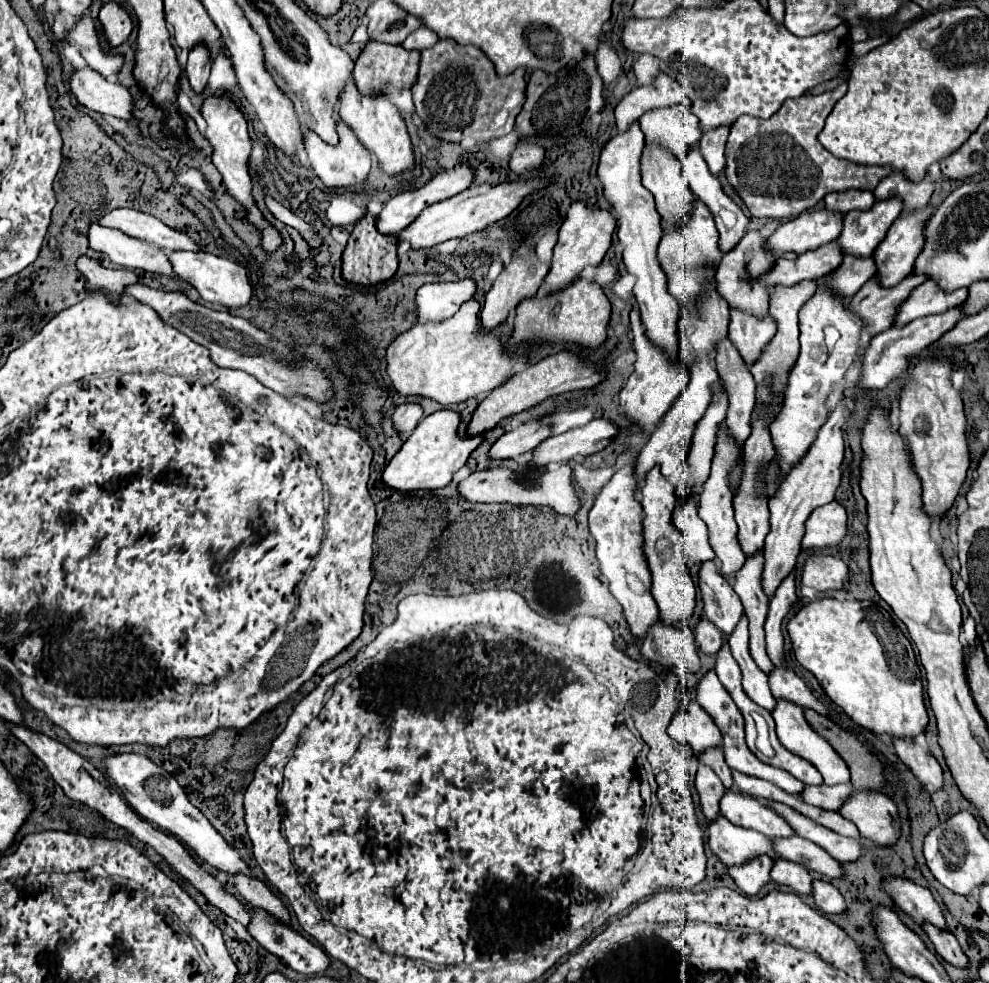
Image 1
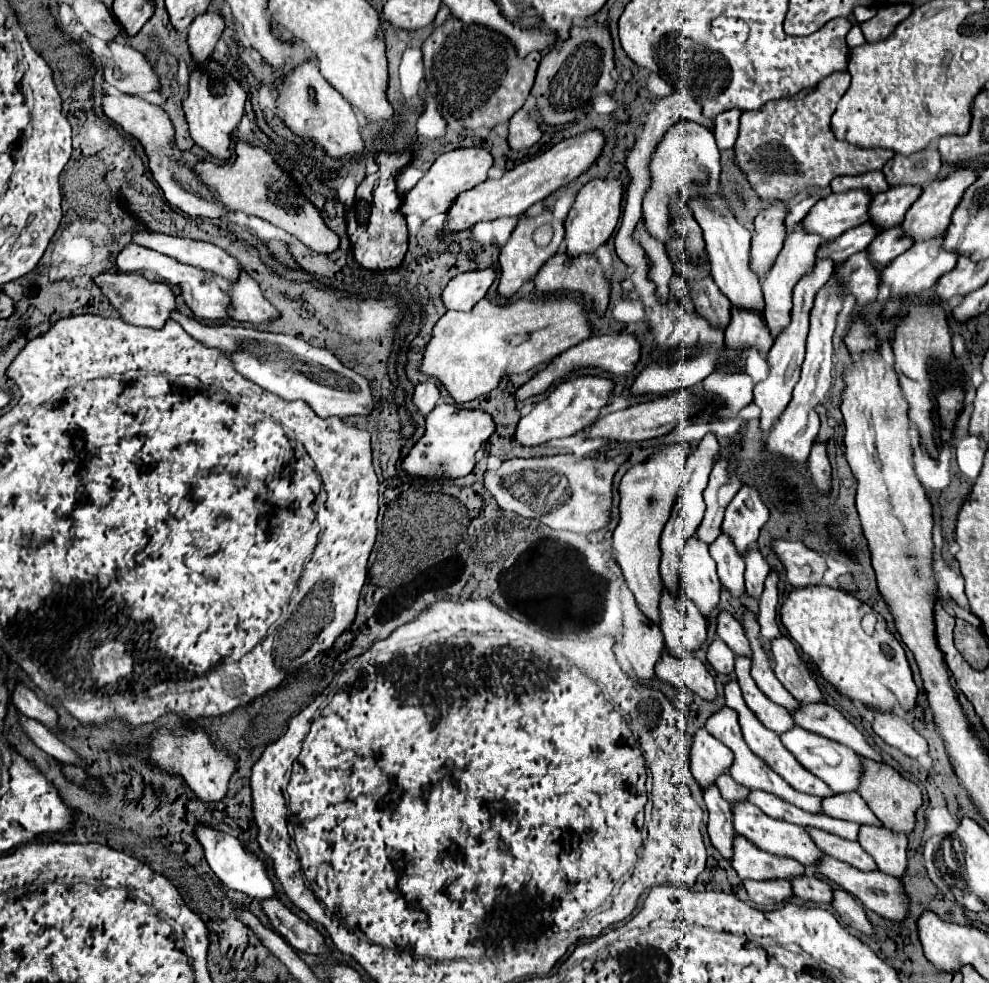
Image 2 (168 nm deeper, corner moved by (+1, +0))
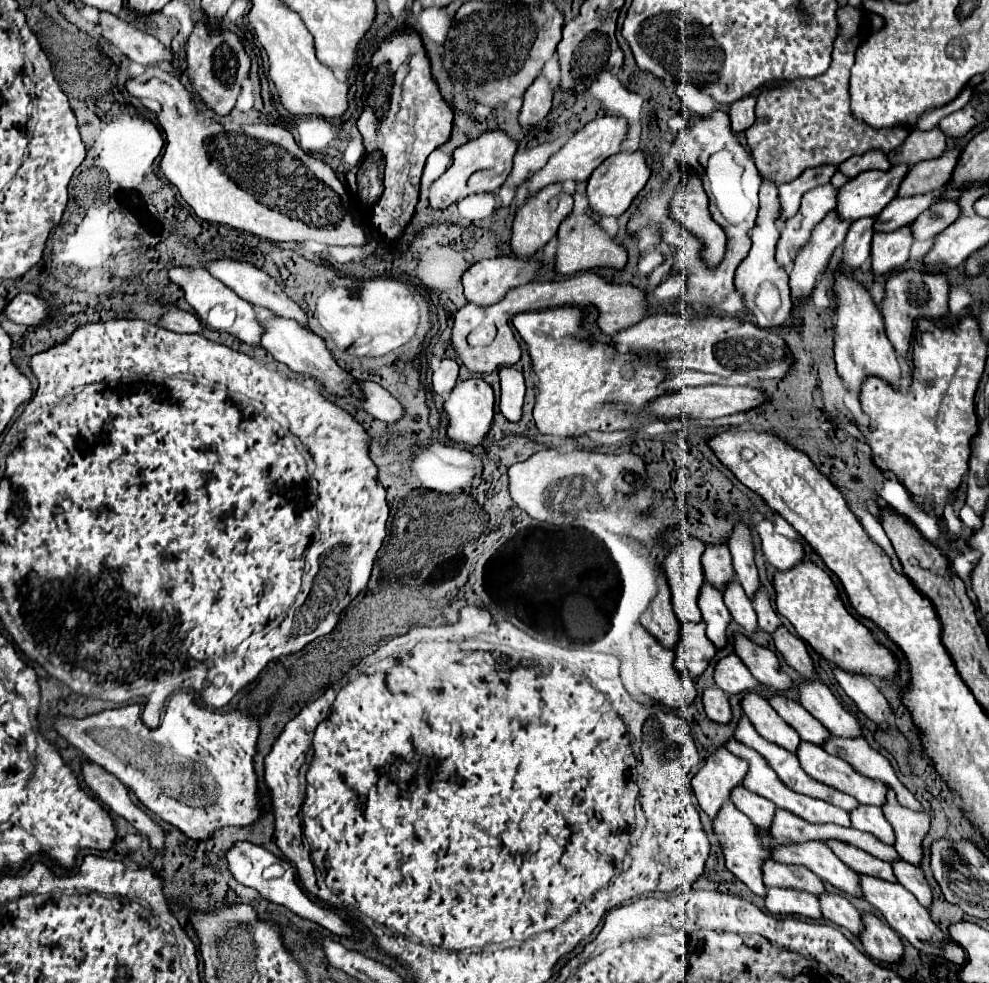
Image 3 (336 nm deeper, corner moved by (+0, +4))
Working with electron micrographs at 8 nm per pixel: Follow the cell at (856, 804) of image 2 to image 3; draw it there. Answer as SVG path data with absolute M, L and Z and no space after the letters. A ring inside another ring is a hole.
M860 805L858 809L850 811L852 827L864 833L872 833L876 839L880 839L886 845L896 843L896 835L892 831L892 825L886 821L884 813L880 807L870 807L870 805Z

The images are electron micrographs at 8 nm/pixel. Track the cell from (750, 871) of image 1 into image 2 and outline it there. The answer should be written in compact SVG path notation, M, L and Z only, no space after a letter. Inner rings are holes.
M751 879L743 881L743 887L749 893L749 899L757 905L771 905L785 901L793 895L791 883L787 879L767 879L767 883L755 883Z

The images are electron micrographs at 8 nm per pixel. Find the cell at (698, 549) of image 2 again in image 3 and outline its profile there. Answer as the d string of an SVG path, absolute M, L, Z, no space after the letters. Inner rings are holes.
M704 583L700 599L698 599L698 607L702 611L702 619L706 623L706 635L708 639L714 643L714 647L724 649L728 645L728 635L726 635L726 627L732 621L732 615L728 611L728 607L722 601L722 595L712 589L708 583Z

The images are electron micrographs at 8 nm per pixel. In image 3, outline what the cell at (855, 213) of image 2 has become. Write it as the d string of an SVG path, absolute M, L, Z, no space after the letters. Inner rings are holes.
M890 167L888 171L864 171L840 187L836 211L850 221L878 215L892 199L908 167Z

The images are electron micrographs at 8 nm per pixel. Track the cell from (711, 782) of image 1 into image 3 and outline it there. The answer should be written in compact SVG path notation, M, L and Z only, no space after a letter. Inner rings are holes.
M726 803L720 809L718 817L714 819L714 833L716 833L716 837L718 837L720 845L722 845L728 871L732 871L744 885L748 885L754 895L758 895L758 897L764 899L764 895L766 895L768 889L766 889L766 885L762 881L762 865L764 865L764 861L768 861L772 857L770 843L766 839L758 837L756 825L744 813L740 813L734 807L734 803Z

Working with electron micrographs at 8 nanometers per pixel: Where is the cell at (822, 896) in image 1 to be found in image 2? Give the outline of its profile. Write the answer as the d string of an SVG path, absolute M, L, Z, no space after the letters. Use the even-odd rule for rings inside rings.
M833 889L831 907L839 913L839 917L841 917L841 921L843 921L845 925L849 925L849 927L853 927L853 929L857 929L857 931L861 931L861 933L865 933L865 935L871 935L871 933L873 933L873 931L871 931L873 927L871 927L871 923L867 921L863 907L861 907L847 891L843 891L843 889Z

